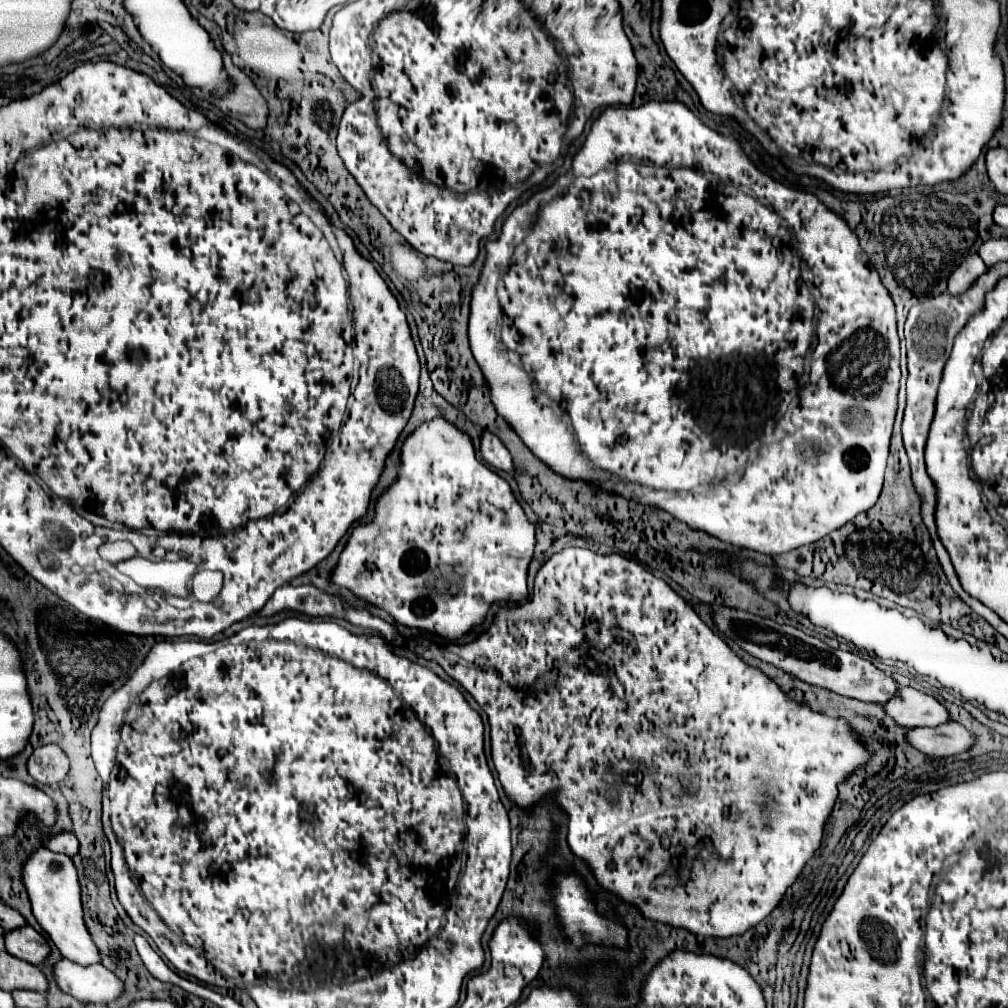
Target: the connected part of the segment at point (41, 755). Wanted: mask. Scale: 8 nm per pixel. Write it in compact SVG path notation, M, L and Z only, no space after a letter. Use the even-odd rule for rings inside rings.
M44 744L36 748L28 760L28 774L40 784L56 786L66 778L70 760L58 744Z

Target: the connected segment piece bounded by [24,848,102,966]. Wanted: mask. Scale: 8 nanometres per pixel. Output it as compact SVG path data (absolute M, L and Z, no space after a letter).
M40 848L28 858L28 864L24 864L24 884L28 888L28 896L30 896L32 912L36 920L48 932L48 936L58 946L62 956L82 966L102 962L100 950L94 944L92 934L84 924L80 882L78 882L78 872L74 862L64 854L56 854L56 852L50 852L48 848Z

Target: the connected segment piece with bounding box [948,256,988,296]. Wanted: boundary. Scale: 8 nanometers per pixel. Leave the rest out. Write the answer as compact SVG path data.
M966 256L964 264L960 264L950 280L948 280L948 292L952 296L958 296L962 292L966 292L982 274L988 272L988 266L980 260L980 256Z

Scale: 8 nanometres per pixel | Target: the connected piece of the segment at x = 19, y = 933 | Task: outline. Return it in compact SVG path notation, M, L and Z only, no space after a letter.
M24 926L8 932L4 936L4 942L6 942L6 950L12 956L26 960L30 964L42 964L50 954L50 946L46 938L40 932L36 932L32 926Z

